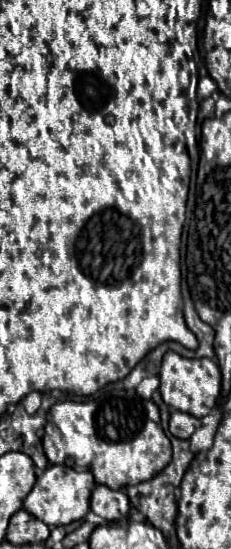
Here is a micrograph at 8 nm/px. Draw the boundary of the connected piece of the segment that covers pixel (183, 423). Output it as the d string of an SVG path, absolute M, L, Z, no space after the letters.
M175 411L169 419L169 431L177 439L189 439L199 427L201 427L201 419L187 415L187 413L181 413L181 411Z

